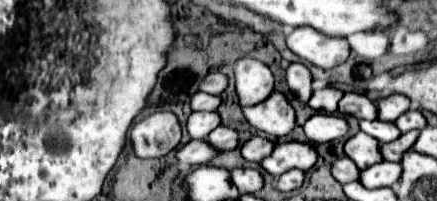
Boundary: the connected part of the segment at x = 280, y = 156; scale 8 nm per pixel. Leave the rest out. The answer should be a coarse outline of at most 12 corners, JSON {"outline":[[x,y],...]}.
{"outline":[[275,143],[259,165],[281,175],[293,167],[307,171],[317,153],[309,143]]}

